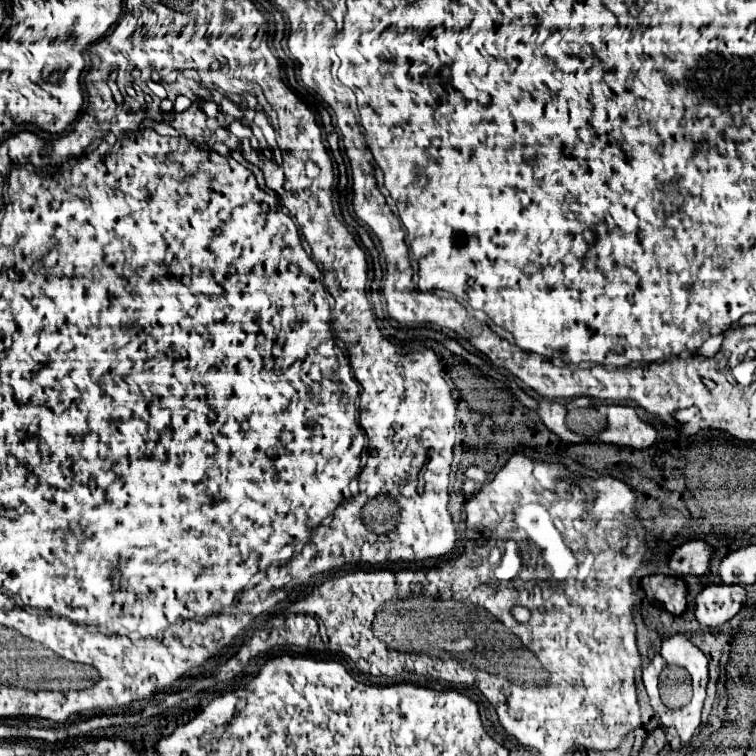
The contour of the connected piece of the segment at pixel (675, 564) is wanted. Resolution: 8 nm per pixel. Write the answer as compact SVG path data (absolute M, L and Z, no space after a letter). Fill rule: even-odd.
M693 539L673 549L673 553L669 555L669 567L681 575L701 577L709 569L713 553L715 549L707 541Z

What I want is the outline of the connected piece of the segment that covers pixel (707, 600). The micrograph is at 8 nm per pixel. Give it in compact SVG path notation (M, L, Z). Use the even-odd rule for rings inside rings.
M707 585L695 599L695 619L705 627L717 627L739 613L745 597L739 585Z

